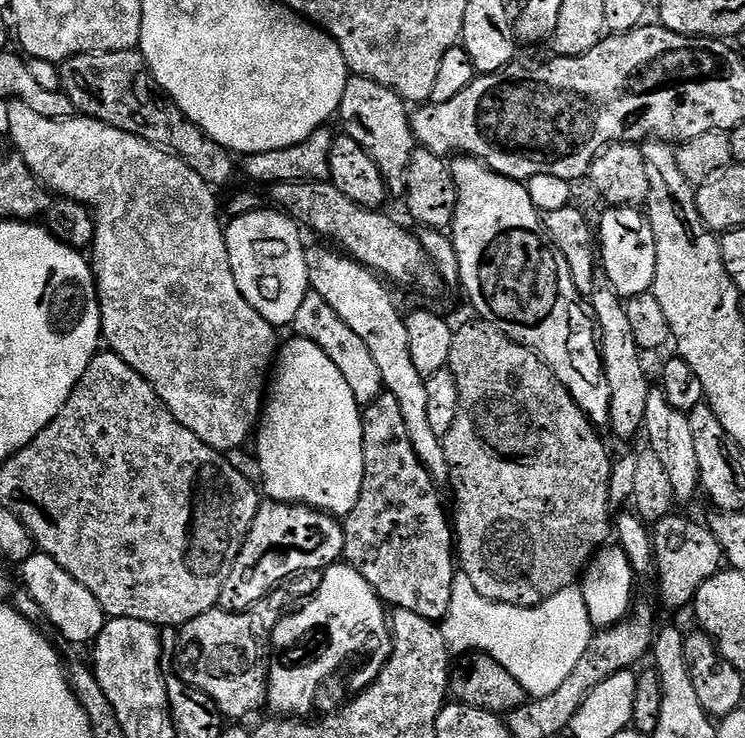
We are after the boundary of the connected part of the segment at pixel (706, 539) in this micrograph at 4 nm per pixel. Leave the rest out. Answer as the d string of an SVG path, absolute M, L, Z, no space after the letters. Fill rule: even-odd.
M673 514L651 525L654 577L660 583L660 596L668 608L684 608L693 603L698 590L709 578L721 571L726 557L718 538L707 523Z

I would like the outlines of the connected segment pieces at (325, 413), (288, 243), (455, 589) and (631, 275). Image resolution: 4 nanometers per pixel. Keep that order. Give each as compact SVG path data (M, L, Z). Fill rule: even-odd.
M291 338L279 345L278 355L274 361L274 375L270 380L270 391L267 393L260 422L258 425L258 439L255 441L254 454L260 460L262 466L262 488L265 493L269 492L273 501L281 504L302 504L309 508L314 508L328 513L329 516L343 518L354 510L358 502L358 494L362 490L362 478L364 477L364 443L362 442L362 430L364 429L364 418L362 415L362 405L354 398L354 390L350 390L346 378L342 378L342 373L338 371L338 366L326 358L326 354L313 340L303 338Z
M257 210L229 219L224 229L226 250L234 270L234 282L242 290L242 298L274 326L291 325L302 302L307 298L308 267L306 243L300 237L301 225L279 210Z
M462 574L457 575L452 583L450 610L444 615L440 632L444 636L449 653L485 652L487 656L494 658L494 662L506 666L515 676L520 677L521 684L532 698L554 694L554 690L558 690L558 686L562 686L562 682L570 678L570 670L578 666L586 646L594 635L590 614L586 610L586 598L580 593L579 587L573 586L562 590L554 594L554 598L533 608L519 608L482 598L482 594L474 590L474 582L470 582L470 578Z
M612 206L598 224L598 260L610 278L612 291L621 298L646 295L652 291L656 273L654 230L647 215L636 206Z

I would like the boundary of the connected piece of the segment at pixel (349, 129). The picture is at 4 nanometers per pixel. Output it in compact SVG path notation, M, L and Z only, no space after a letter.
M349 75L346 90L342 90L338 120L344 123L343 131L347 136L354 138L354 142L358 142L358 146L374 158L389 193L396 198L403 197L408 190L410 154L414 154L418 147L416 136L412 133L410 108L405 100L394 90L370 78Z

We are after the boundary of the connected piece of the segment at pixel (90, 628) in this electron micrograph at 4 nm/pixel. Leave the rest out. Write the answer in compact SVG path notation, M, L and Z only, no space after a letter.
M43 554L31 556L24 561L22 571L22 584L23 587L24 584L28 587L25 588L27 595L38 602L43 617L46 620L48 618L70 643L88 646L98 638L98 634L102 634L106 617L98 598L94 598L94 594L90 594L90 590L86 590L82 582L66 574L66 570L62 570L62 566L54 562L54 558Z

